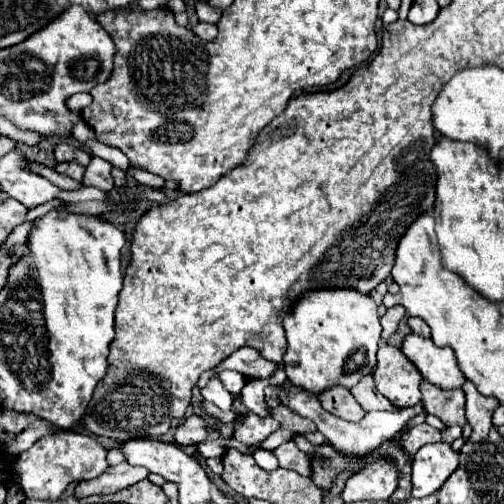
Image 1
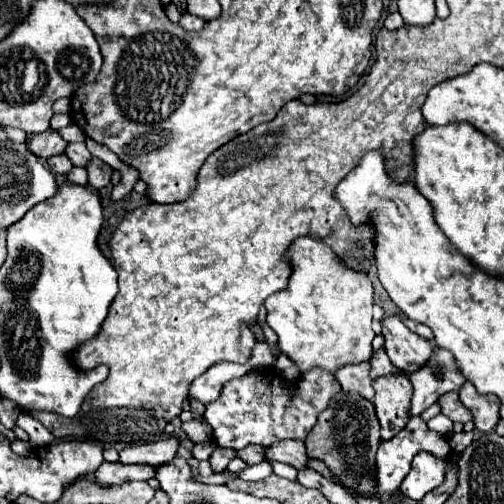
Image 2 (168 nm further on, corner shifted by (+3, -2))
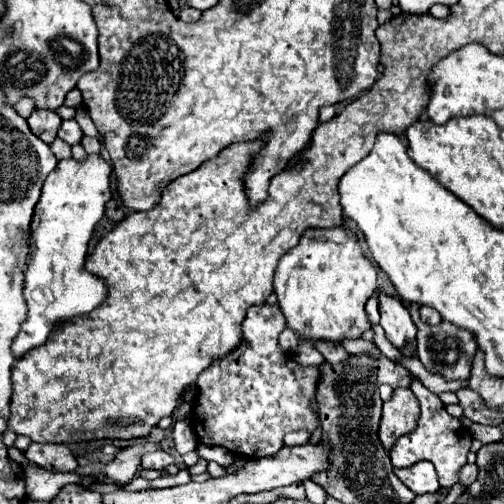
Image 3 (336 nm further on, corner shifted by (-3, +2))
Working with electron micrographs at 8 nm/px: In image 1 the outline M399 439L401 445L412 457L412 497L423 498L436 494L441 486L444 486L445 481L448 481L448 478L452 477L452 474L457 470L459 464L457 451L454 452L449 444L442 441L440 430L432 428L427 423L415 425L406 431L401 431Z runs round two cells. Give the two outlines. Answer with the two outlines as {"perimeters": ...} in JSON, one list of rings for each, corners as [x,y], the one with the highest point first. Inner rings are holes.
{"perimeters":[[[[427,423],[415,425],[406,431],[401,431],[399,439],[401,445],[405,447],[405,450],[407,450],[407,453],[409,453],[411,457],[413,457],[424,444],[442,441],[440,430],[432,428],[432,426],[429,426]]],[[[443,441],[424,444],[412,457],[412,497],[423,498],[444,486],[459,464],[457,451]]]]}

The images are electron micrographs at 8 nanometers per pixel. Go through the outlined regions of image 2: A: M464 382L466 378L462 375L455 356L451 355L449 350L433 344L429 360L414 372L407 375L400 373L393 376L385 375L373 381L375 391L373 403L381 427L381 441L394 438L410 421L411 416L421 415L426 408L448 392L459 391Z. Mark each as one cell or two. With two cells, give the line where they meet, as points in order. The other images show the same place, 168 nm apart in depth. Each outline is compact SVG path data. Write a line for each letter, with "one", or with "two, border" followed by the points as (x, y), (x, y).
A: two, border (407, 375), (411, 387), (409, 408), (411, 415)

